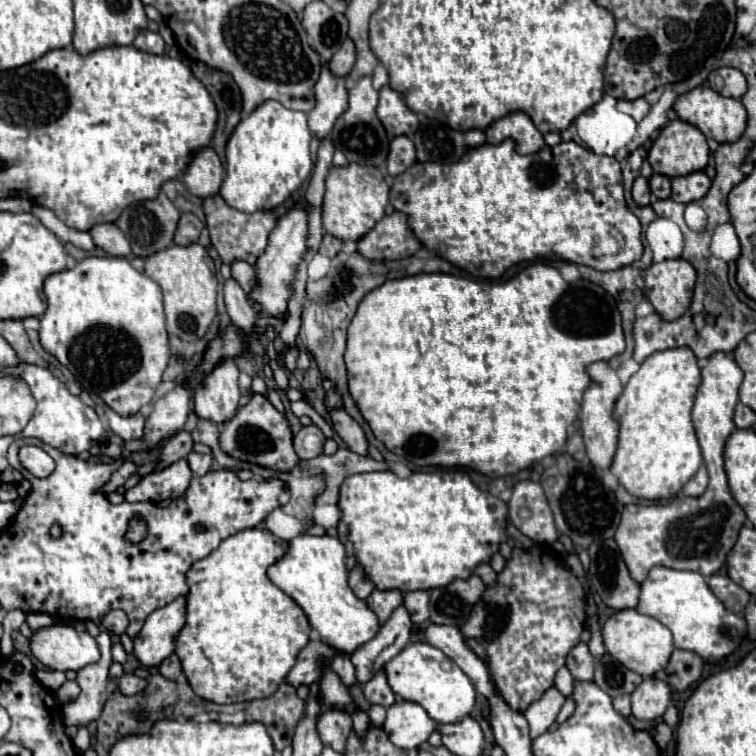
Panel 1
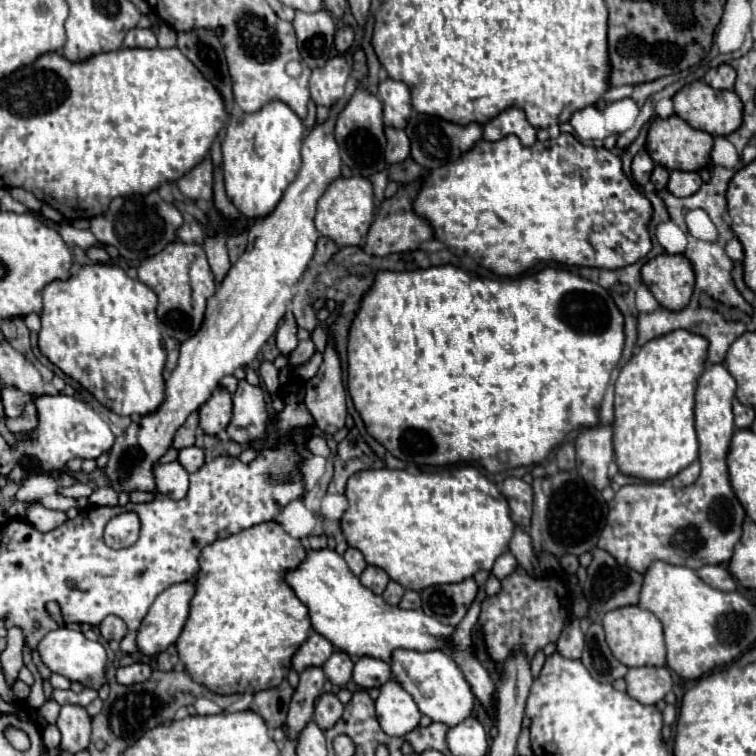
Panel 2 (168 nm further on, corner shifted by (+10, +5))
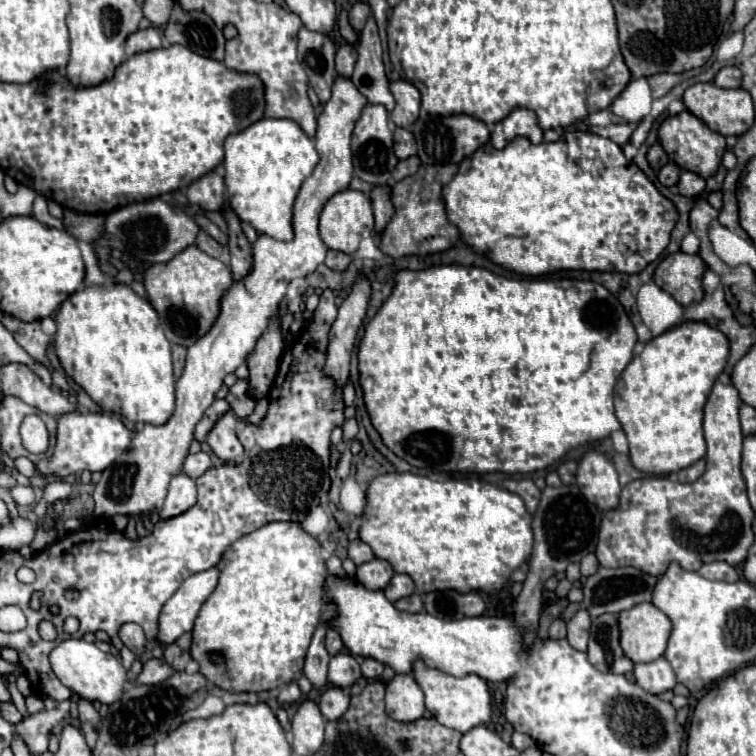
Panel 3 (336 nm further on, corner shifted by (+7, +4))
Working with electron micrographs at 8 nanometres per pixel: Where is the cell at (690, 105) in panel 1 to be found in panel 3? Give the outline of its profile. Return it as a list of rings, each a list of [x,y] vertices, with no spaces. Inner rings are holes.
[[[713,82],[707,84],[693,84],[685,90],[683,96],[683,104],[687,106],[687,110],[697,116],[701,122],[705,122],[711,130],[723,134],[723,136],[739,136],[743,132],[747,132],[753,124],[753,102],[751,102],[751,94],[743,88],[735,88],[735,90],[725,90],[715,86]]]

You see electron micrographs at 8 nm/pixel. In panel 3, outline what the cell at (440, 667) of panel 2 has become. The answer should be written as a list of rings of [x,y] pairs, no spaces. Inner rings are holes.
[[[415,662],[411,674],[413,674],[415,682],[419,682],[419,688],[425,694],[427,710],[431,712],[431,716],[439,724],[453,728],[453,730],[459,730],[459,732],[467,732],[473,726],[479,726],[479,724],[485,724],[491,720],[493,696],[489,694],[487,682],[481,680],[479,676],[475,676],[475,674],[467,674],[463,678],[449,676],[449,674],[439,672],[439,670],[427,668],[425,662]]]

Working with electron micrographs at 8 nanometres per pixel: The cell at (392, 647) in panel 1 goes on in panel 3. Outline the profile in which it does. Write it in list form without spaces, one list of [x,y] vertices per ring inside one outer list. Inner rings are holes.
[[[395,574],[383,592],[385,592],[389,602],[397,602],[403,596],[411,596],[415,592],[415,584],[413,584],[413,580],[409,576]]]

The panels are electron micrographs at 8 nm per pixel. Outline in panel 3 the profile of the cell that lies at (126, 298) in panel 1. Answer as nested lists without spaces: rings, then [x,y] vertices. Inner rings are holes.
[[[113,282],[111,286],[85,286],[67,296],[55,312],[57,332],[53,336],[55,354],[63,370],[107,412],[119,414],[131,422],[165,424],[175,408],[175,376],[171,364],[171,344],[159,328],[155,308],[147,298],[137,296],[131,286]]]

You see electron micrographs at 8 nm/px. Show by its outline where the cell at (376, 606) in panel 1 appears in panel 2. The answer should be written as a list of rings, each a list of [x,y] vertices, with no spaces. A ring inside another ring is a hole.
[[[368,565],[368,567],[360,573],[358,579],[360,579],[362,585],[366,585],[368,589],[372,589],[374,593],[382,593],[382,591],[386,589],[388,581],[390,581],[388,573],[386,573],[384,569],[380,569],[380,567],[374,567],[374,565]]]

